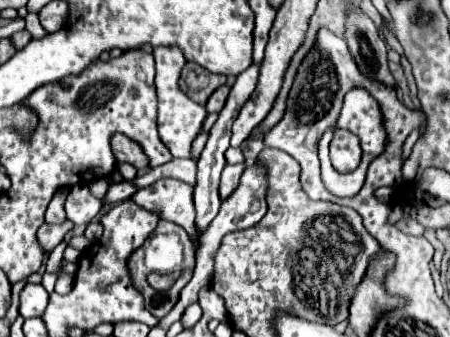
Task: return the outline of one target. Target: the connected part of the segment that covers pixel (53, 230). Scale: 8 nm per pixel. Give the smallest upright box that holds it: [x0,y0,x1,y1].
[38,219,74,253]

